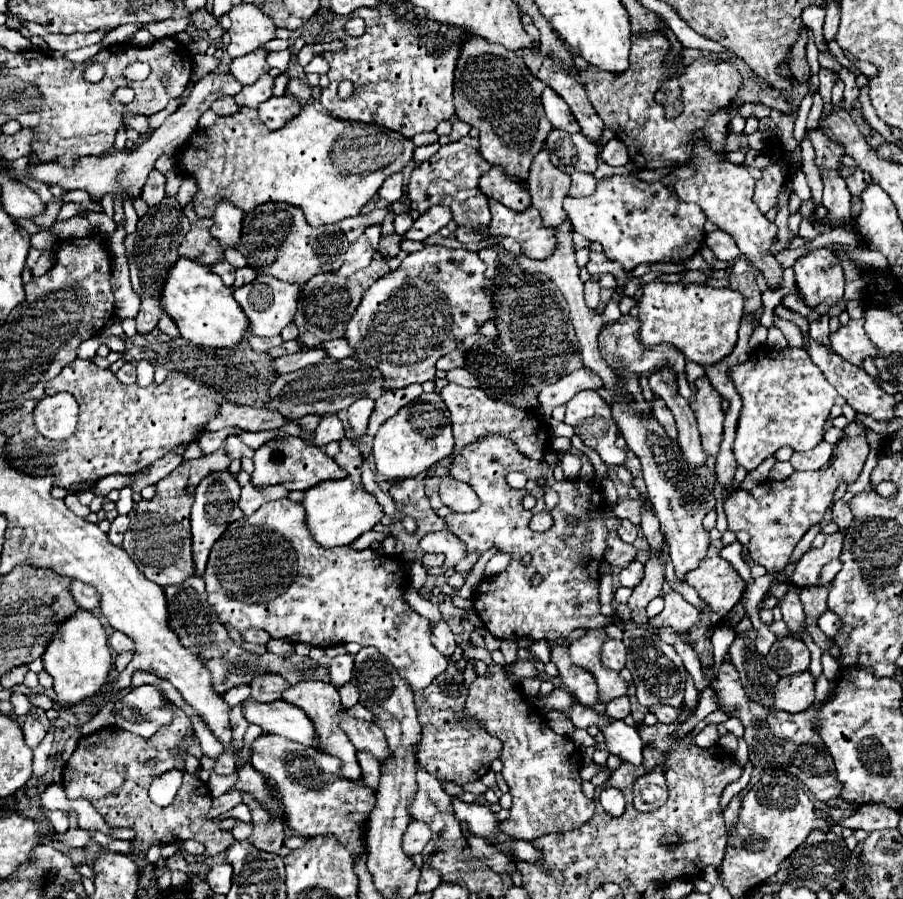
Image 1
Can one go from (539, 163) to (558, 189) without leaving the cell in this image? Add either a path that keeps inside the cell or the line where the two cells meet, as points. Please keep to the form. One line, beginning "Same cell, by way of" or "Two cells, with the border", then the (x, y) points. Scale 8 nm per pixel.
Same cell, by way of (548, 167)

